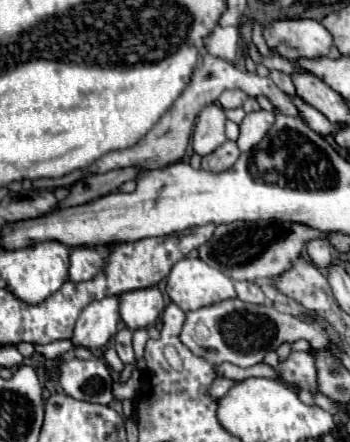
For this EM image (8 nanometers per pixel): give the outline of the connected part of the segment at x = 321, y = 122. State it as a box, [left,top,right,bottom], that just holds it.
[289,95,333,135]

